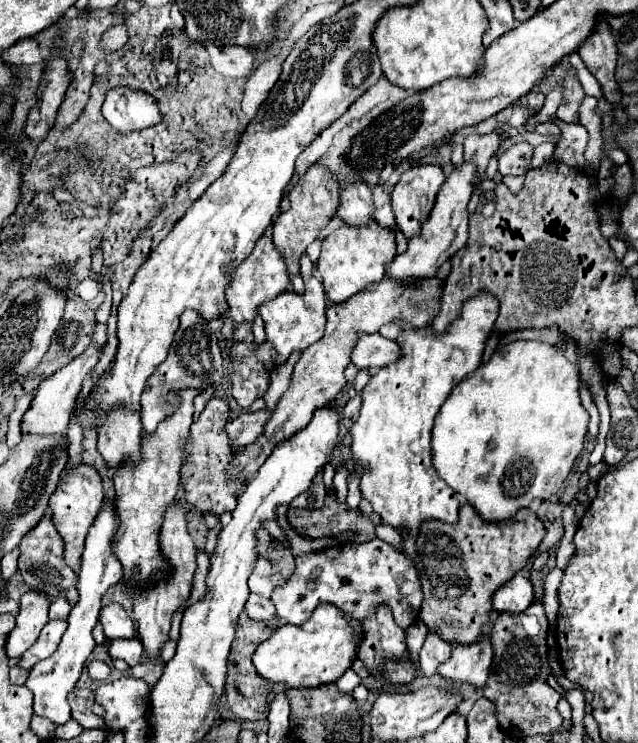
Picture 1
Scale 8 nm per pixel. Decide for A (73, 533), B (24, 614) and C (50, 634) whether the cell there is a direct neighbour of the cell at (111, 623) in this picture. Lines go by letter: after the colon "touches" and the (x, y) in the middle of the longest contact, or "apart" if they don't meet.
A: apart
B: apart
C: apart

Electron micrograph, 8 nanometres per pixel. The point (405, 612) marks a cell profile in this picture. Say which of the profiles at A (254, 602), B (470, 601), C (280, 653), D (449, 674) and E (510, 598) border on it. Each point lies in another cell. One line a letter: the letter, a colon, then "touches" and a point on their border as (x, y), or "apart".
A: touches (273, 606)
B: touches (420, 585)
C: touches (314, 610)
D: apart
E: apart

